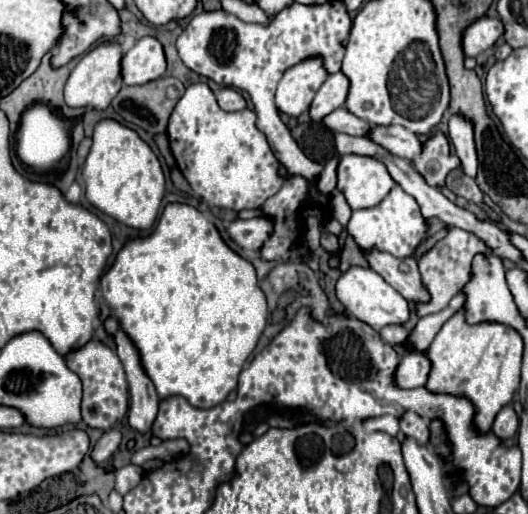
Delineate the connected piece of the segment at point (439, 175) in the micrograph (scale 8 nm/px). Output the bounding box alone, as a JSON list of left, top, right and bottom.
[414,131,460,187]

